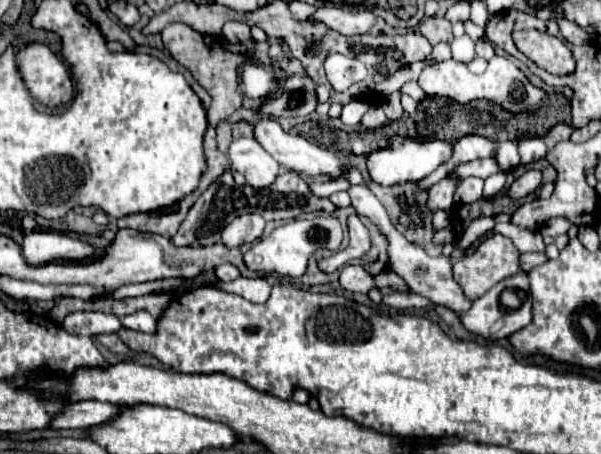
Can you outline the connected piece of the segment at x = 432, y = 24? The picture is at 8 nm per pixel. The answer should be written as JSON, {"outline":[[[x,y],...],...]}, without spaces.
{"outline":[[[426,17],[420,27],[418,33],[422,33],[432,45],[440,43],[440,41],[452,41],[452,25],[444,19],[444,17]]]}

